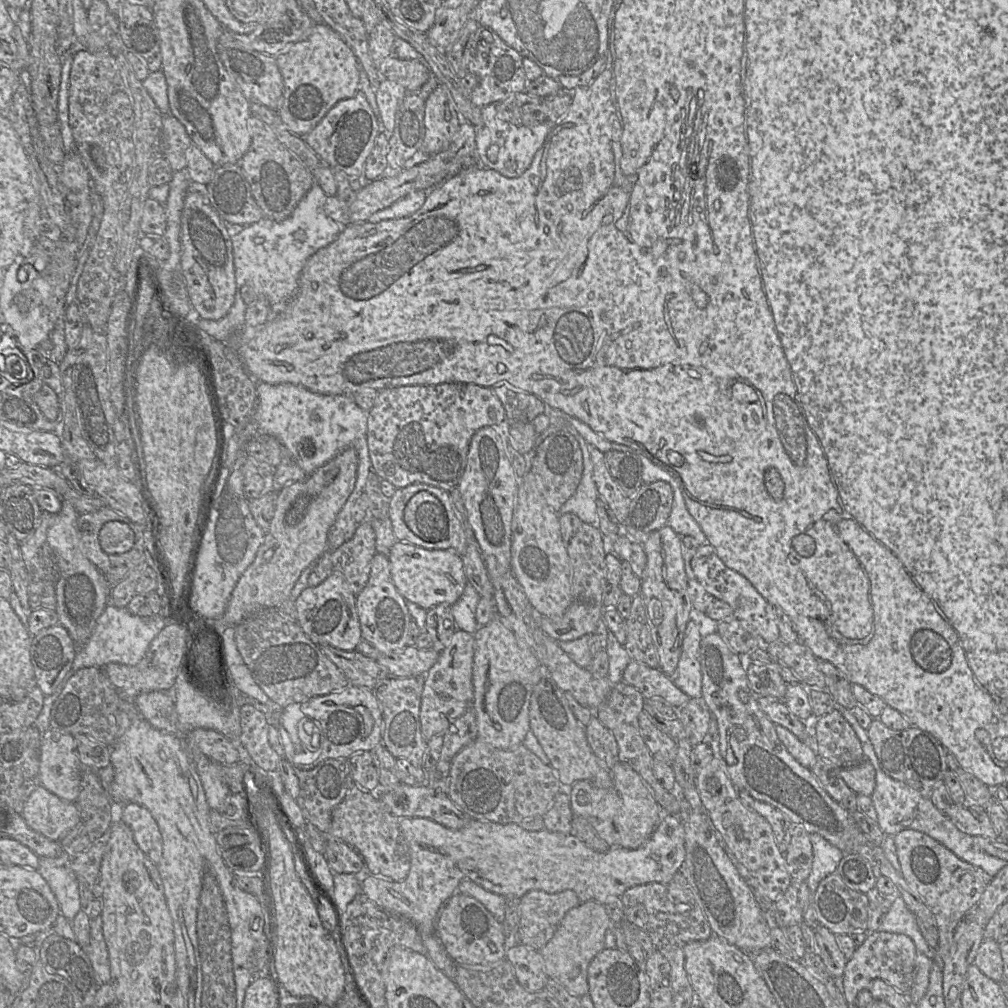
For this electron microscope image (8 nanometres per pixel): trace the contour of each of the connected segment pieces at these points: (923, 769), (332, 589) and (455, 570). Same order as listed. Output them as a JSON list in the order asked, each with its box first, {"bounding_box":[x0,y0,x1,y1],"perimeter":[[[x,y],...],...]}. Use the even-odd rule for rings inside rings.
[{"bounding_box":[867,719,949,797],"perimeter":[[[874,719],[867,729],[879,767],[888,777],[901,781],[922,796],[930,797],[933,789],[944,782],[949,770],[947,754],[941,742],[927,731],[916,727],[906,730],[893,730],[879,719]]]},{"bounding_box":[295,572,363,651],"perimeter":[[[336,572],[322,583],[305,588],[295,599],[297,621],[303,631],[317,645],[331,645],[335,648],[353,651],[363,639],[356,606],[356,594],[346,580]]]},{"bounding_box":[387,540,468,610],"perimeter":[[[398,540],[387,558],[397,590],[405,599],[426,610],[441,603],[454,604],[468,584],[462,557],[455,550],[428,549]]]}]

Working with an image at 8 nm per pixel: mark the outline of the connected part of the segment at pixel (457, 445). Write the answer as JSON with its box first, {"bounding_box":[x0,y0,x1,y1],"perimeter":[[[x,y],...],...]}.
{"bounding_box":[367,383,507,491],"perimeter":[[[473,383],[407,385],[378,392],[368,414],[367,445],[372,471],[397,488],[424,483],[445,491],[458,487],[473,434],[484,426],[507,424],[505,409],[492,389]]]}

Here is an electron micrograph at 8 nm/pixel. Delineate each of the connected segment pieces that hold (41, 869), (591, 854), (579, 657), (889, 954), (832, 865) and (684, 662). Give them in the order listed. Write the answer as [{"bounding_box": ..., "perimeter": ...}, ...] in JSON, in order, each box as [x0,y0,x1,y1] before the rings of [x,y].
[{"bounding_box":[37,853,83,942],"perimeter":[[[62,853],[57,857],[39,857],[37,871],[45,879],[60,907],[54,923],[55,933],[77,942],[71,920],[83,909],[80,902],[78,879],[71,867],[71,858]]]},{"bounding_box":[361,814,685,980],"perimeter":[[[664,814],[664,816],[660,820],[659,824],[657,825],[656,829],[654,830],[649,840],[640,848],[630,850],[621,847],[610,847],[610,849],[606,852],[596,852],[590,849],[583,841],[581,841],[579,838],[571,834],[551,833],[547,830],[526,831],[525,829],[519,827],[518,824],[498,824],[490,821],[480,821],[480,820],[470,819],[468,824],[462,829],[452,830],[438,824],[435,821],[425,818],[401,818],[399,819],[399,826],[401,833],[405,841],[407,842],[410,852],[411,865],[407,877],[402,881],[392,881],[392,880],[386,880],[385,878],[378,877],[370,873],[370,875],[361,882],[361,893],[364,894],[367,898],[369,898],[375,905],[385,910],[386,912],[392,915],[402,917],[414,923],[425,945],[426,955],[440,971],[442,971],[448,978],[452,980],[455,976],[455,969],[457,967],[457,964],[449,957],[442,942],[438,937],[436,931],[436,921],[445,903],[455,893],[458,892],[458,885],[462,881],[471,880],[472,882],[480,885],[485,890],[500,895],[506,899],[508,898],[519,899],[524,894],[532,890],[539,890],[548,894],[554,894],[570,890],[575,892],[575,894],[581,900],[581,902],[594,901],[600,904],[604,904],[609,898],[620,898],[627,889],[637,885],[643,885],[648,883],[668,884],[672,882],[674,874],[680,869],[685,860],[684,822],[681,816],[674,816],[671,814]]]},{"bounding_box":[557,622,607,668],"perimeter":[[[603,622],[592,634],[571,641],[557,641],[557,643],[575,664],[581,668],[589,668],[595,653],[606,647],[607,630]]]},{"bounding_box":[841,930,918,1006],"perimeter":[[[877,930],[870,932],[864,942],[857,946],[854,954],[847,960],[841,978],[843,995],[849,1006],[854,1006],[857,995],[868,990],[875,979],[882,979],[903,994],[908,994],[916,976],[916,957],[918,951],[911,938],[904,934]]]},{"bounding_box":[806,834,845,893],"perimeter":[[[818,834],[809,835],[813,849],[813,862],[806,884],[813,893],[823,878],[836,872],[845,853]]]},{"bounding_box":[669,622,702,698],"perimeter":[[[689,622],[683,638],[677,669],[669,676],[672,682],[690,698],[702,697],[701,640],[702,636],[698,627],[693,622]]]}]

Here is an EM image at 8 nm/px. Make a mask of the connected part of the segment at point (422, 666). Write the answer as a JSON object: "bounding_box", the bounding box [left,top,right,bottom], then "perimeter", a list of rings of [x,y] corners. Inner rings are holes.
{"bounding_box":[375,647,440,678],"perimeter":[[[405,647],[391,654],[382,654],[375,659],[396,678],[424,677],[434,666],[440,653],[434,650]]]}

